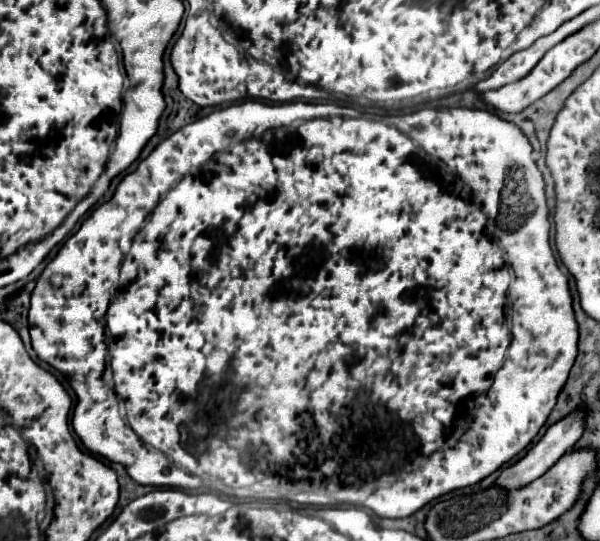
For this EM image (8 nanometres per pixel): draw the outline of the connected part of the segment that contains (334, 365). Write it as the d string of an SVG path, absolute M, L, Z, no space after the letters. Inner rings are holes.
M244 99L237 102L236 105L230 105L226 109L214 111L214 113L210 113L210 115L206 115L206 117L202 117L202 119L190 123L190 125L184 125L180 131L176 131L174 135L164 139L144 161L140 161L136 171L128 173L120 181L120 185L116 187L112 199L102 203L82 223L82 227L62 245L58 255L42 271L42 275L40 275L40 279L38 279L38 283L36 283L34 291L32 291L32 305L30 305L30 313L28 313L28 323L30 325L28 327L30 327L30 337L34 341L34 351L36 351L38 359L48 363L50 367L60 371L62 375L66 375L70 387L74 389L74 393L78 397L76 407L74 407L74 415L72 415L72 429L80 437L82 445L90 453L94 453L94 455L100 455L100 457L104 457L104 459L108 459L112 463L124 465L126 473L136 483L192 490L205 487L211 492L232 497L238 496L238 498L242 499L294 501L302 505L328 507L328 505L336 505L336 503L330 497L326 497L324 493L316 493L318 487L322 489L322 487L326 487L330 483L336 483L342 489L344 487L346 489L348 487L364 487L368 483L372 483L376 487L376 485L380 485L380 481L388 481L388 477L396 477L394 481L386 483L384 487L374 489L366 497L366 501L362 505L372 509L378 517L398 519L398 517L412 515L414 511L424 507L428 501L432 501L432 499L436 499L436 497L440 497L440 495L444 495L448 491L474 485L474 483L482 481L484 477L488 477L490 473L494 473L498 467L502 467L506 461L510 461L514 455L518 455L536 437L536 433L540 431L540 427L548 419L552 407L556 405L556 397L558 397L560 389L564 387L564 383L568 379L568 371L570 371L570 367L574 365L574 359L576 359L578 325L576 325L574 311L572 311L572 297L570 297L570 289L568 289L568 279L566 279L566 275L556 265L556 259L554 259L550 243L548 243L548 233L550 233L550 223L548 223L548 207L546 207L546 197L544 197L544 181L542 181L542 175L540 175L536 163L532 161L532 145L528 143L528 139L522 135L522 131L516 125L500 119L494 113L480 111L480 109L422 109L422 111L412 113L412 115L388 117L388 125L386 125L382 121L382 117L372 117L372 115L366 115L366 113L358 113L356 109L338 107L337 104L330 102L309 103L295 101L278 104L267 103L259 99ZM114 283L116 283L116 297L112 299L112 305L108 305L108 301L110 301L108 289ZM170 305L176 305L176 307L172 307L172 309L176 309L176 311L172 311L172 317L170 317L170 313L164 315L164 309L168 309ZM106 309L108 309L108 337L112 337L112 343L109 346L109 358L111 358L109 359L109 364L112 371L114 371L114 379L116 379L116 394L111 387L108 387L108 383L102 379L102 373L104 373L104 367L106 367L106 355L108 355L108 347L106 347ZM474 395L479 395L476 401L480 406L476 415L470 421L470 427L468 427L470 433L462 433L462 437L456 443L448 443L448 439L454 435L454 429L458 427L458 419L462 417L462 411L460 411L460 409L464 409L462 403L466 399L474 397ZM118 397L122 397L122 401L124 401L126 419L122 419L122 415L118 411ZM332 441L380 441L380 445L376 445L376 449L368 449L368 443L358 443L358 453L300 453L300 449L328 449L328 445L332 445Z

